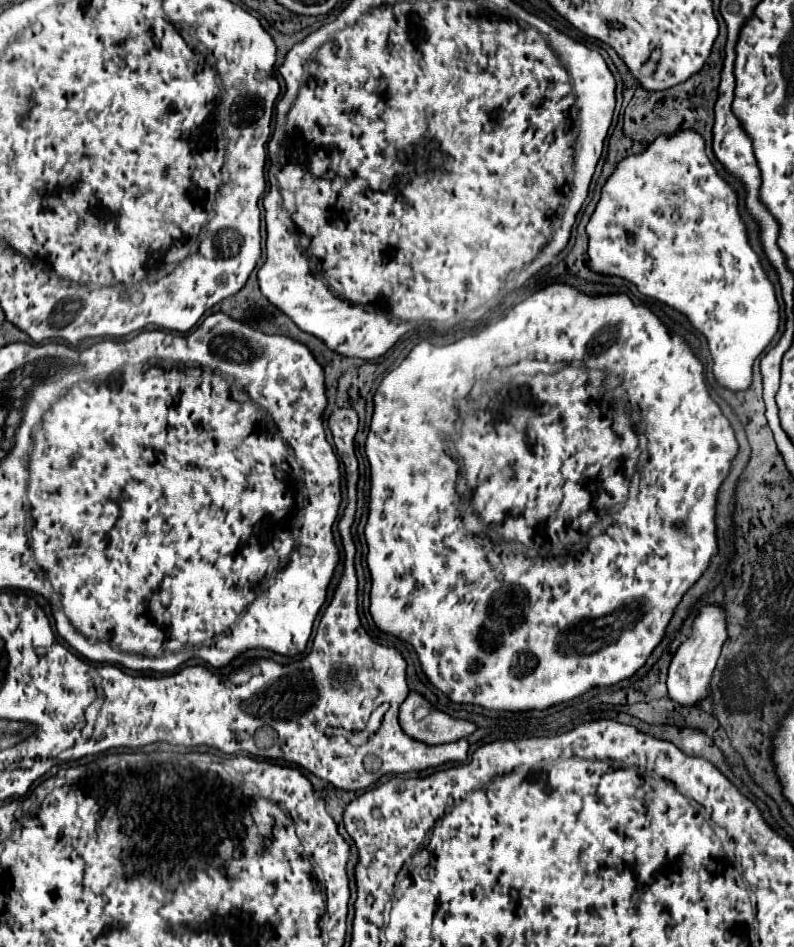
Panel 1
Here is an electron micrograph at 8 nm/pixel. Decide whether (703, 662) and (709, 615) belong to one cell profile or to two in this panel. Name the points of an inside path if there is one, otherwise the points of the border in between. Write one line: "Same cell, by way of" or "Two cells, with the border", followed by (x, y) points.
Same cell, by way of (709, 639)

